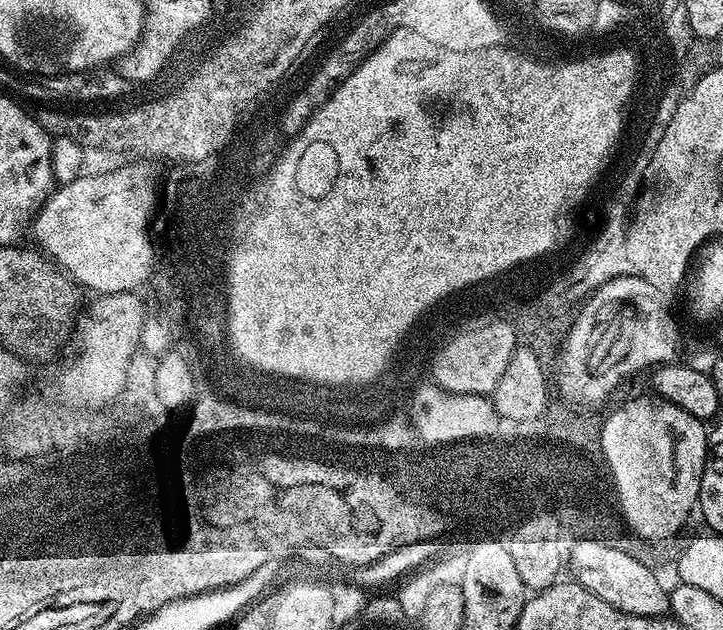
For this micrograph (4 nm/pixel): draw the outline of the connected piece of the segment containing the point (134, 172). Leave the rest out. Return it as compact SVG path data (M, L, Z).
M128 164L125 168L116 168L113 172L96 172L93 176L82 174L74 182L59 185L52 195L44 201L44 205L37 210L32 217L30 225L30 236L36 239L35 247L49 258L61 270L75 281L81 289L89 288L92 294L114 294L115 292L131 292L139 289L139 284L149 279L153 275L152 267L149 265L149 255L152 252L154 243L153 237L148 237L148 219L152 216L152 207L156 204L156 188L152 185L152 180L148 177L148 172L144 168L139 168L136 164Z

